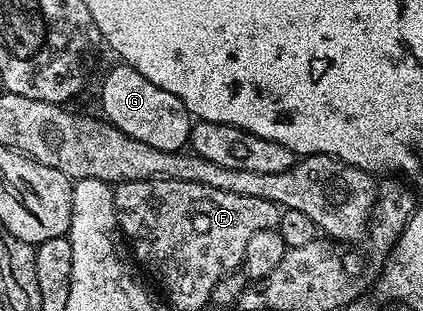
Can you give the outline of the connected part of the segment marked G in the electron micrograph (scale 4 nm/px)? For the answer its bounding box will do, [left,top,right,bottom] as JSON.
[101,63,195,152]

